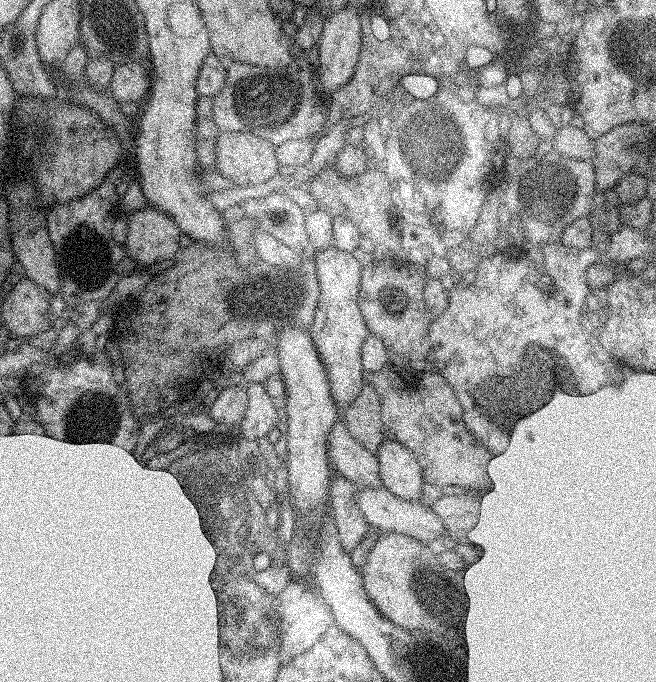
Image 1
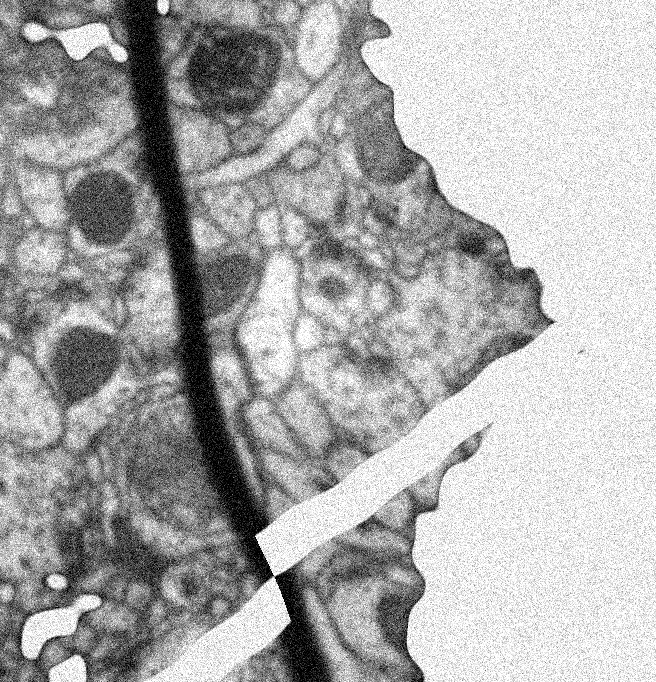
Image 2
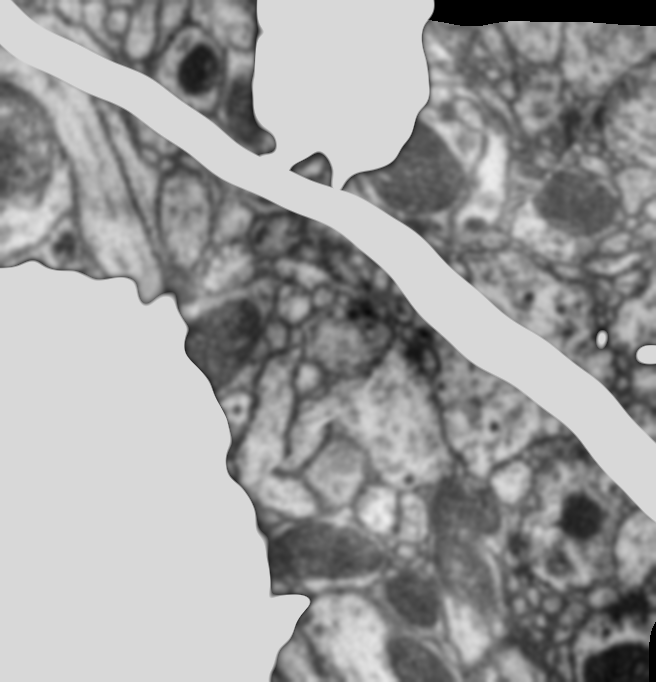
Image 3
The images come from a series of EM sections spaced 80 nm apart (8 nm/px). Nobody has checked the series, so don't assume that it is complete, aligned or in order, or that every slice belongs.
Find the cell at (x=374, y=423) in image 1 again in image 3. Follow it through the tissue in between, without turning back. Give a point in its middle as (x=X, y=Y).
(x=334, y=471)

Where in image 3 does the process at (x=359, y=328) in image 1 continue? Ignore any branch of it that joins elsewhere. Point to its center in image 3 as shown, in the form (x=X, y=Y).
(x=259, y=455)

